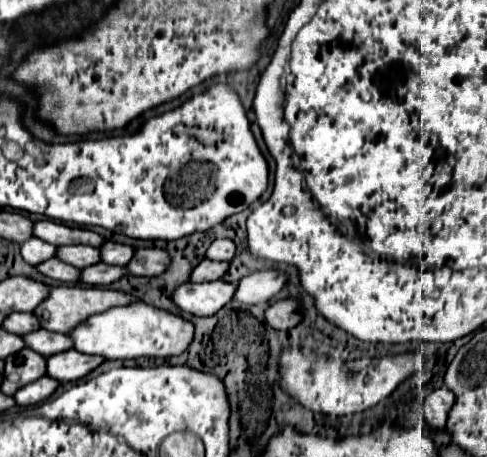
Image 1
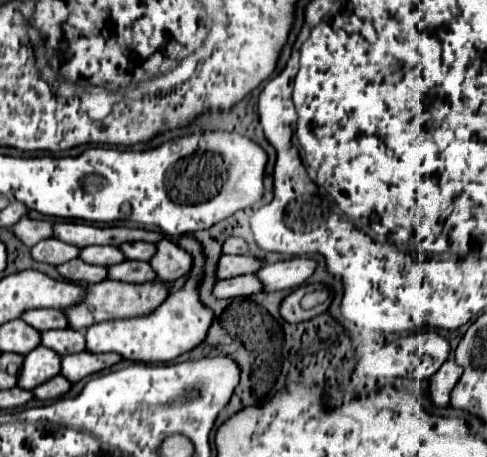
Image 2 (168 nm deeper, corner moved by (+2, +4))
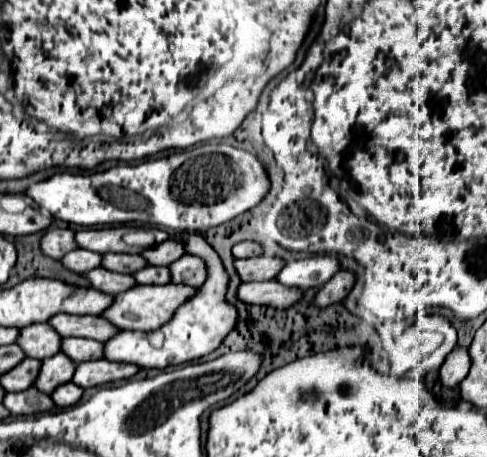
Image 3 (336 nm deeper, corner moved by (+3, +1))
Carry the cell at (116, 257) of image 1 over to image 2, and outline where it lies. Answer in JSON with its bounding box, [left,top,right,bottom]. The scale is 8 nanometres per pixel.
[119,241,157,261]

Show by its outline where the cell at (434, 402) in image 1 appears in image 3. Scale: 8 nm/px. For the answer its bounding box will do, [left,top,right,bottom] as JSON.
[440,348,470,388]

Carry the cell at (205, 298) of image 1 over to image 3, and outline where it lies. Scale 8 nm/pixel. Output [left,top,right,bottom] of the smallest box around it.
[236,280,302,308]

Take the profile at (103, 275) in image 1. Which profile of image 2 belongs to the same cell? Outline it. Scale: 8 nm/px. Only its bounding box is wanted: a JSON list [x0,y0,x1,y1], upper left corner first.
[109,261,157,283]

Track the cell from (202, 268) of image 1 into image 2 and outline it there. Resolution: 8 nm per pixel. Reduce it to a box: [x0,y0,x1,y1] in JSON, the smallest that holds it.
[217,255,265,279]

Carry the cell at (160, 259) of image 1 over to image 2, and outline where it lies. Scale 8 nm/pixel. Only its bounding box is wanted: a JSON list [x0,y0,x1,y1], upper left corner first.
[149,239,193,283]

